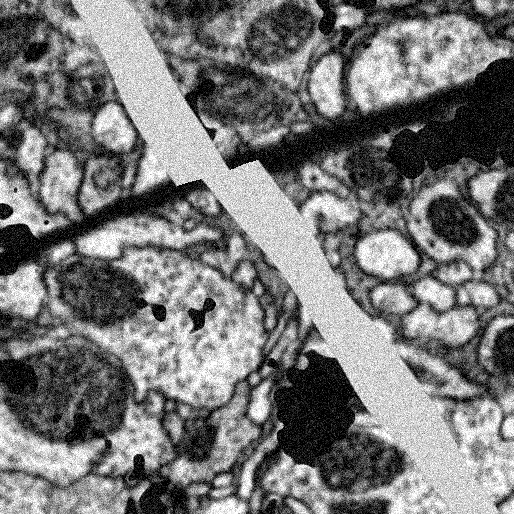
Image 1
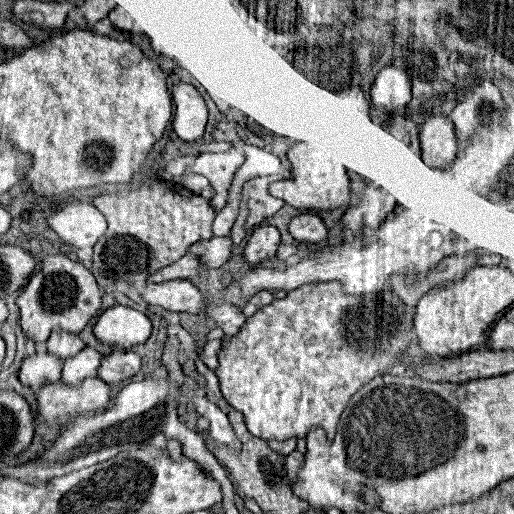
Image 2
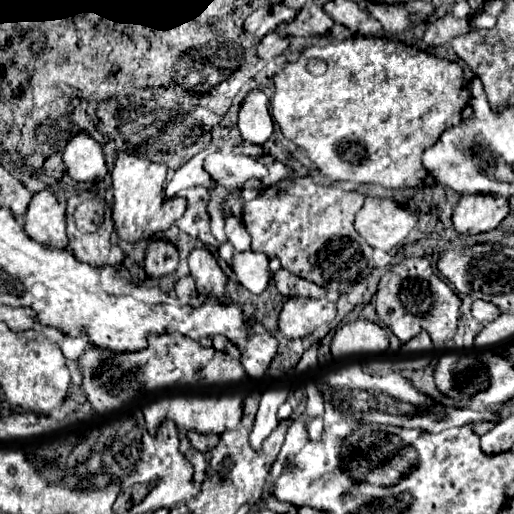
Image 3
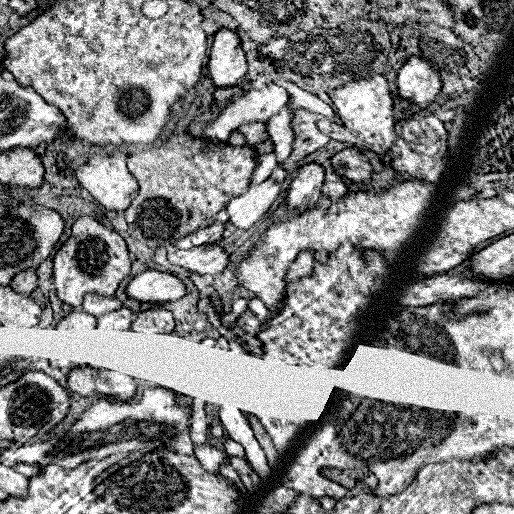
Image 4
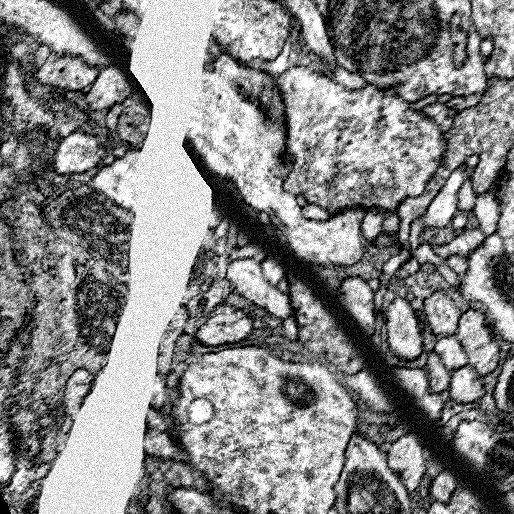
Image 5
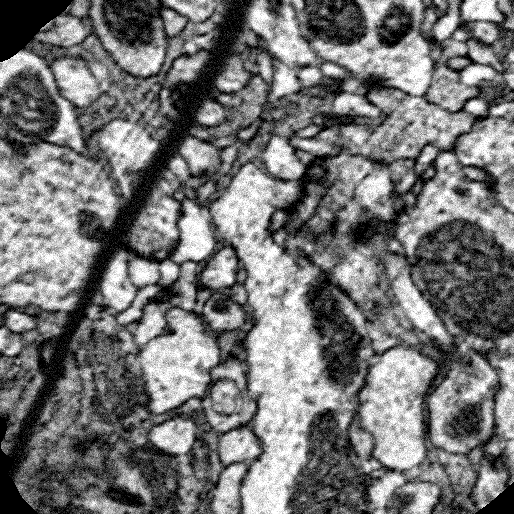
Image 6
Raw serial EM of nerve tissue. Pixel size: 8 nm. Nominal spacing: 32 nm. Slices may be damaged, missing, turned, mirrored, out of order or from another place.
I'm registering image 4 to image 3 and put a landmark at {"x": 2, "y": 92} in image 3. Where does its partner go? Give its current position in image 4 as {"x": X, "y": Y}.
{"x": 491, "y": 20}

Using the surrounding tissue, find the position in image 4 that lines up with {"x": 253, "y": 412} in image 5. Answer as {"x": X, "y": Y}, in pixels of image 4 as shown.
{"x": 134, "y": 48}

